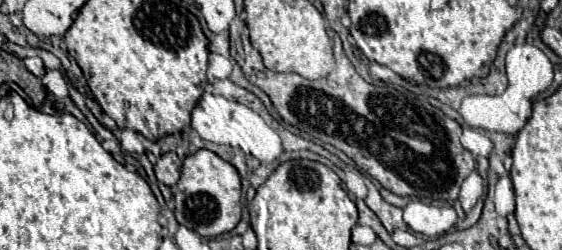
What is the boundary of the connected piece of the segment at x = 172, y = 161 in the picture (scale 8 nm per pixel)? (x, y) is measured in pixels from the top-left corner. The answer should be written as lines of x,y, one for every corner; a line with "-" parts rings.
166,153
154,165
154,173
160,183
172,187
172,185
176,185
178,177
182,173
182,160
178,159
176,153

